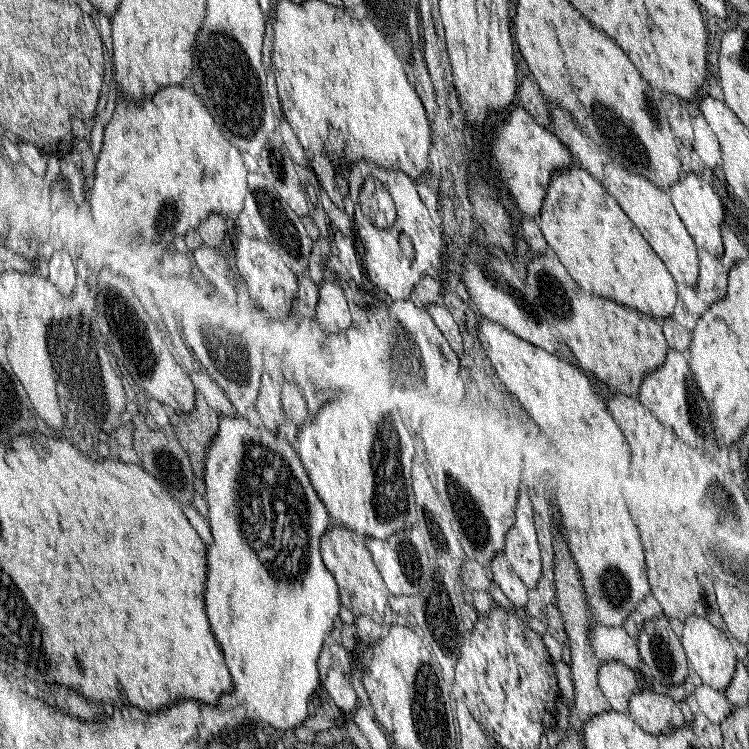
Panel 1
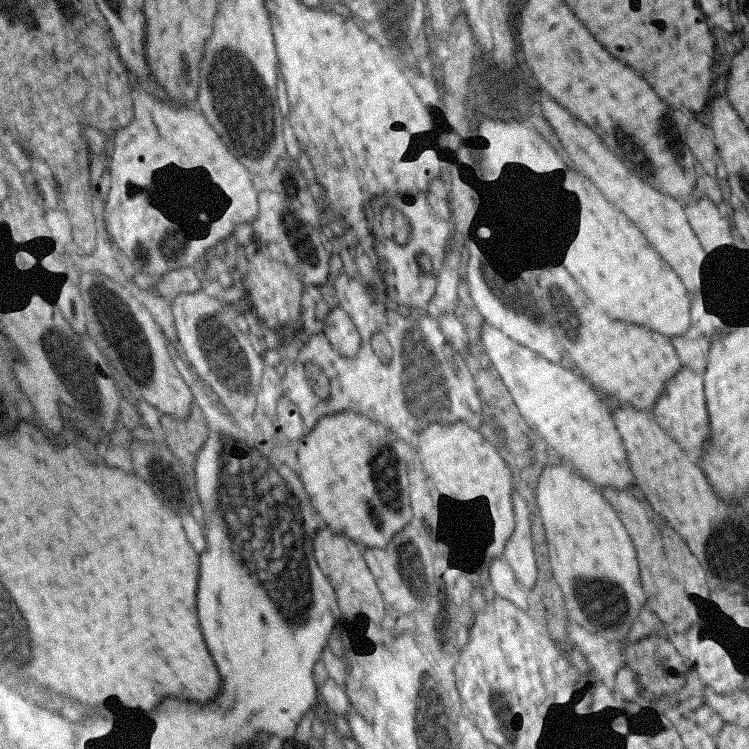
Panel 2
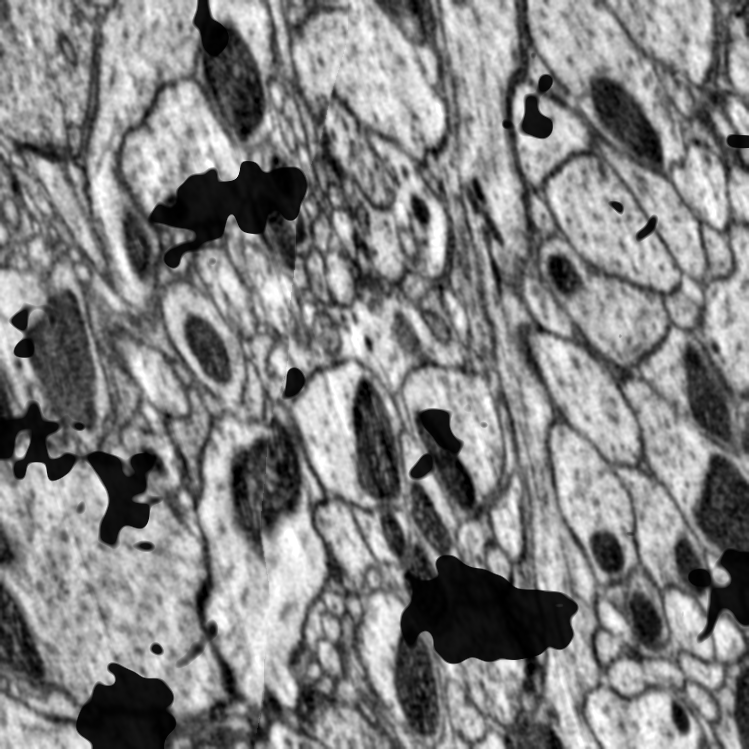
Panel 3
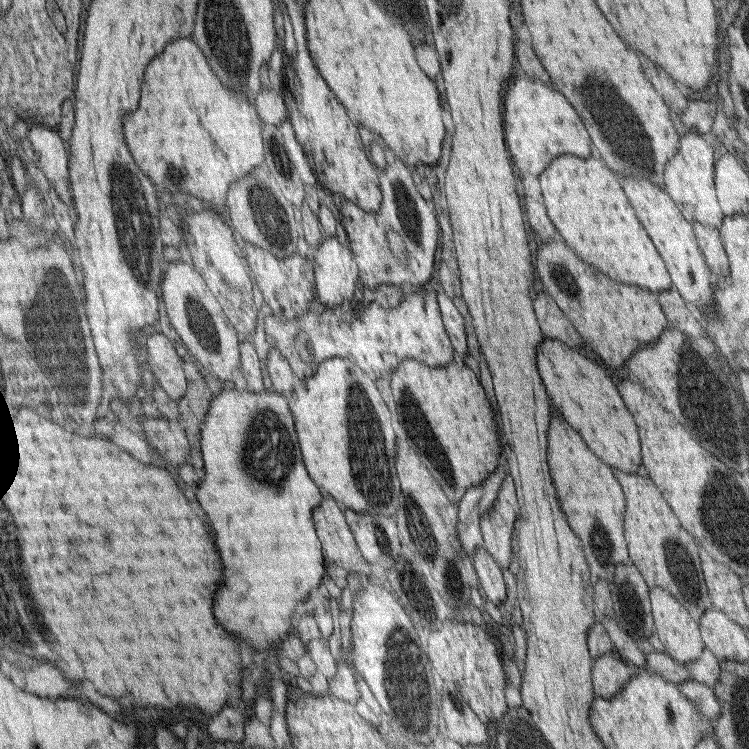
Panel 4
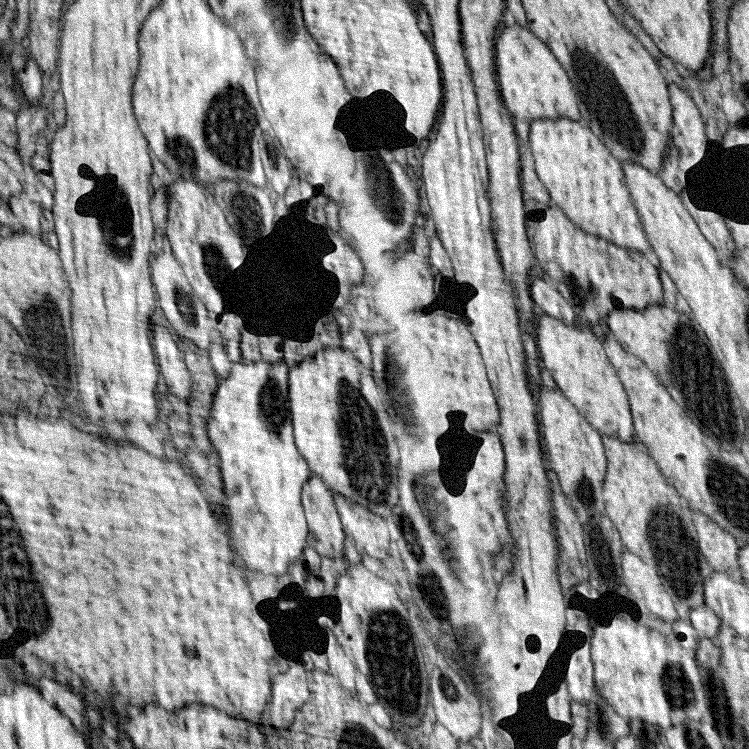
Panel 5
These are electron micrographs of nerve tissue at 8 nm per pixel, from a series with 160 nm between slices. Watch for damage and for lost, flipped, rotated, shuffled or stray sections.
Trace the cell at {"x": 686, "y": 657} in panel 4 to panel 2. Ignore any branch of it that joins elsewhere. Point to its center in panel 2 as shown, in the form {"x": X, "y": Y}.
{"x": 713, "y": 659}

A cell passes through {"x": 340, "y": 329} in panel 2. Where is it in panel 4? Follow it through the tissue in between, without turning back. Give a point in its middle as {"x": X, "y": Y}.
{"x": 337, "y": 273}

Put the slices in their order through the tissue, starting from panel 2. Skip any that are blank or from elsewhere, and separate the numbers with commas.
2, 1, 3, 4, 5

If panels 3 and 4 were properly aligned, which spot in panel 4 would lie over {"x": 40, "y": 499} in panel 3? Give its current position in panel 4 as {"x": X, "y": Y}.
{"x": 41, "y": 486}

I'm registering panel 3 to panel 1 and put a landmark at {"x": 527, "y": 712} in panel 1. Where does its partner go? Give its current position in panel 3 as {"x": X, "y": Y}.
{"x": 520, "y": 695}

